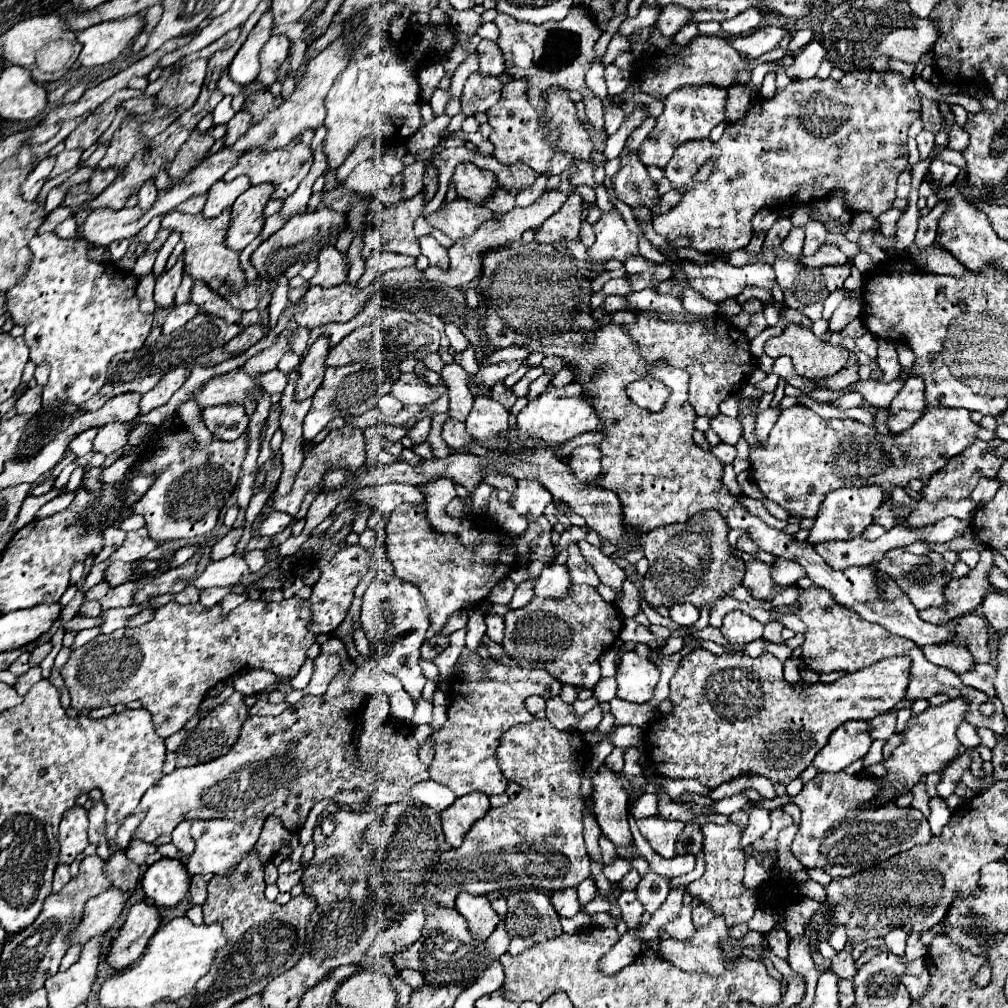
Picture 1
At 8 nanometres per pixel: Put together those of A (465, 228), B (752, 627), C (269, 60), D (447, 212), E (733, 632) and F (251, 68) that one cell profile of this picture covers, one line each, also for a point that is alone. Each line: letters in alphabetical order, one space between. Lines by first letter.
A D
B E
C
F

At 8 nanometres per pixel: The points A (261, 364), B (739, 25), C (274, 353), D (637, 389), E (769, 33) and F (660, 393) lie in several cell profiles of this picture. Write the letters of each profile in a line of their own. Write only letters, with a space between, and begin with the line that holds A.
A C
B
D F
E

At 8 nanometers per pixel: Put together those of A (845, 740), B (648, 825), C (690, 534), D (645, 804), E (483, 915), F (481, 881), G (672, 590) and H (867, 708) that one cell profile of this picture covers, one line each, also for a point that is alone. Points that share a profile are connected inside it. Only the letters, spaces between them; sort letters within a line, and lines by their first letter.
A
B
C G
D
E
F
H

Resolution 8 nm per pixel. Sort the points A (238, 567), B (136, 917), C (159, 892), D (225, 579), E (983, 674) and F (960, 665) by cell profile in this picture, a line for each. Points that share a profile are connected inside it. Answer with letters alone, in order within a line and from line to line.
A D
B
C
E
F

